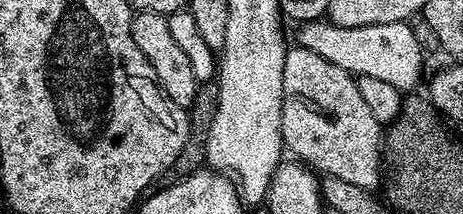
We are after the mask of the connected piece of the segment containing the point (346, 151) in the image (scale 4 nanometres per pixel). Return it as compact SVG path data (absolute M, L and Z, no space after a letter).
M289 48L283 64L283 108L281 109L281 141L290 155L322 175L339 176L347 184L372 191L383 182L383 126L371 116L367 103L357 87L357 78L348 74L339 64L323 60L310 50Z

